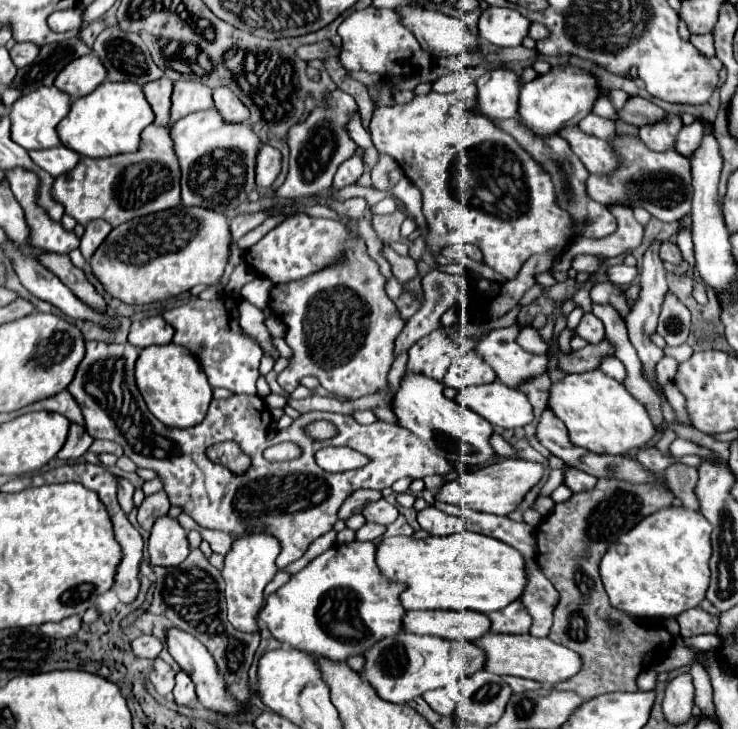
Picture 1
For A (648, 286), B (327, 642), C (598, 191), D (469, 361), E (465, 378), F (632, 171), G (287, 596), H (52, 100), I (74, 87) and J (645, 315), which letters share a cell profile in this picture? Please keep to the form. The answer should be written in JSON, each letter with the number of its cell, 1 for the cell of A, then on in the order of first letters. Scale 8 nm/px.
{"A":1,"B":2,"C":3,"D":4,"E":4,"F":3,"G":2,"H":5,"I":6,"J":1}

